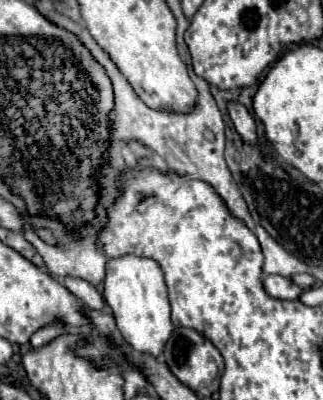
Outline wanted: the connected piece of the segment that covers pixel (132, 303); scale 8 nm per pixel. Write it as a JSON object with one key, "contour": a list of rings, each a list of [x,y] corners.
{"contour":[[[123,255],[107,261],[105,273],[105,301],[109,303],[121,335],[137,349],[147,355],[159,355],[165,341],[173,333],[165,275],[153,259],[139,255]]]}

